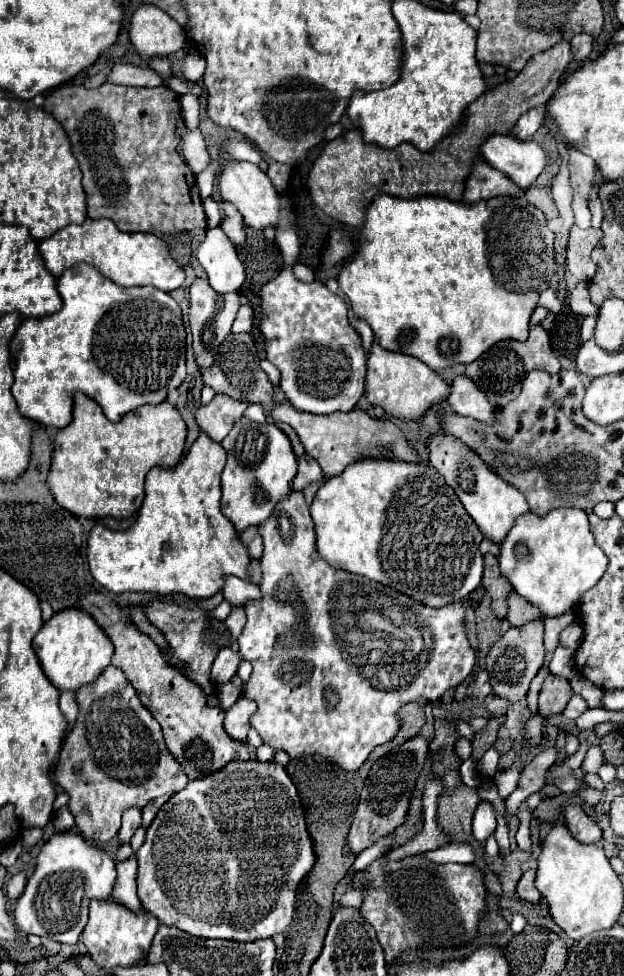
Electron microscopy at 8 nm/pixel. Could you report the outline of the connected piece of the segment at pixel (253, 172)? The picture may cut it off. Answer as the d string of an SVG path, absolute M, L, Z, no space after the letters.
M228 160L218 174L218 190L220 190L220 200L234 204L248 226L258 230L276 226L278 210L280 210L278 192L272 186L270 178L256 164L242 162L242 160Z

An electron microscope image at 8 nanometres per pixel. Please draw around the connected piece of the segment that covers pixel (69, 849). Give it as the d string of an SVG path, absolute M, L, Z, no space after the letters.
M72 830L54 834L42 846L24 894L16 902L14 924L22 934L36 934L60 944L76 944L86 926L90 900L108 900L114 880L116 866L106 852L86 844L86 840Z

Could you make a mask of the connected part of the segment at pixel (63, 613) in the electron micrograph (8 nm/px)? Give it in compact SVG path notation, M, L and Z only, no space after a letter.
M66 608L56 612L34 636L32 646L38 654L46 678L60 692L78 690L84 684L92 684L110 664L110 658L114 654L108 636L100 630L100 626L96 626L94 618L80 608Z

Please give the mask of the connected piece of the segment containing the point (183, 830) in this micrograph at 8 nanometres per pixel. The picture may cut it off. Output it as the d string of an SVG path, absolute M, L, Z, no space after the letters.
M246 760L246 762L230 762L214 774L190 780L184 790L170 796L170 800L158 810L156 818L148 826L146 840L144 840L142 848L136 852L136 860L138 860L138 898L140 898L142 906L152 916L156 916L164 926L176 926L196 938L256 942L256 940L266 940L266 938L284 934L288 930L288 926L292 924L292 916L294 916L294 908L296 908L296 890L306 880L312 866L316 864L316 852L314 852L314 842L310 838L310 832L306 828L306 814L304 814L300 796L294 788L290 776L286 774L284 766L278 762Z

